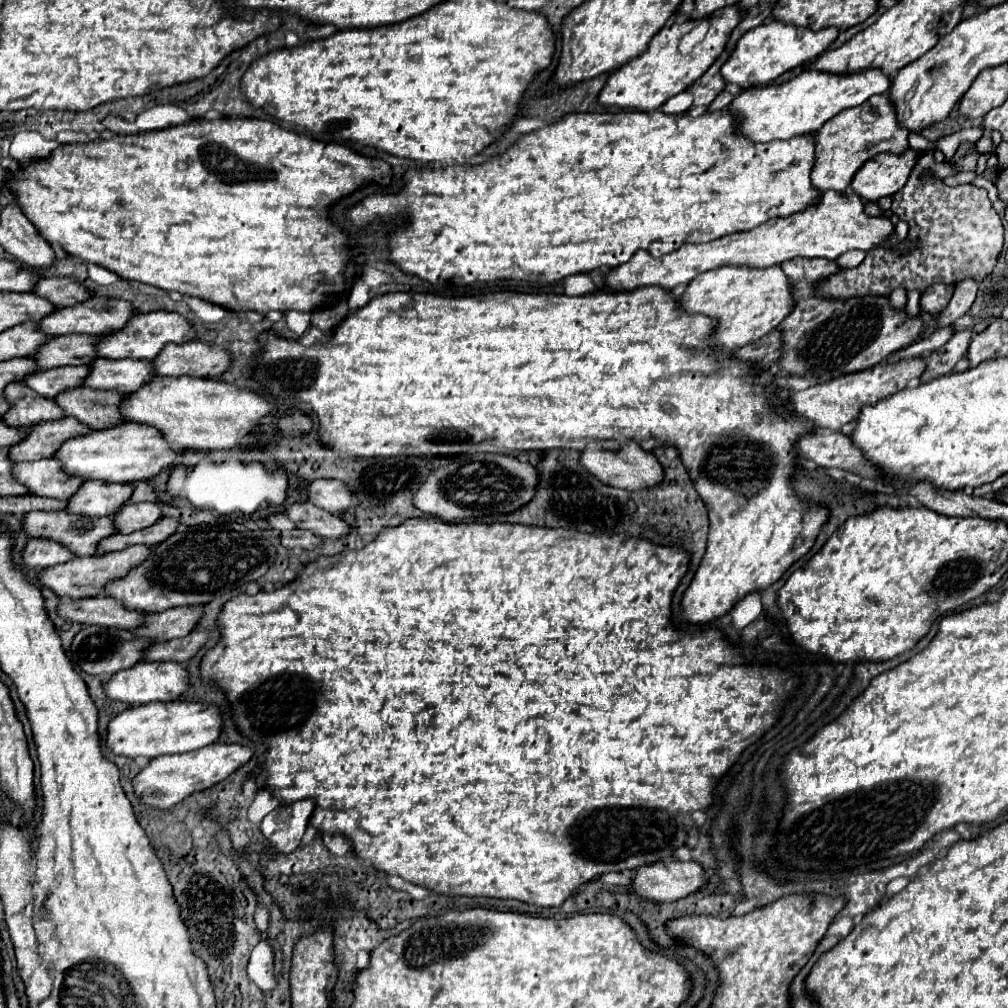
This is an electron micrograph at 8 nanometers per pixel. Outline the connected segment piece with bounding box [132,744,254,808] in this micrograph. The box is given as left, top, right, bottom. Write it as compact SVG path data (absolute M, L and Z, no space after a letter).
M210 744L200 750L192 750L188 754L172 754L172 756L160 756L154 758L132 782L136 796L156 808L172 808L174 804L182 802L186 796L208 790L214 784L226 780L230 774L234 774L238 768L248 764L248 760L254 756L254 750L250 746L242 744Z

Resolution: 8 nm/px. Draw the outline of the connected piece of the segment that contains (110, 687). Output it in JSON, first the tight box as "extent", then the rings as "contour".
{"extent":[104,662,190,704],"contour":[[[140,662],[130,670],[116,672],[110,682],[104,686],[106,694],[114,700],[122,700],[128,704],[146,704],[146,702],[172,702],[180,698],[190,686],[190,674],[180,662]]]}

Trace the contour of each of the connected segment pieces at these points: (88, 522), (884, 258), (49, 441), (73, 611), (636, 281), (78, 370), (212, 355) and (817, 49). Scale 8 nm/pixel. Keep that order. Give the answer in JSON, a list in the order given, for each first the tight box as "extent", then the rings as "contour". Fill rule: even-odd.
[{"extent":[24,510,116,556],"contour":[[[66,510],[60,512],[28,512],[24,516],[24,530],[30,538],[48,538],[60,544],[66,544],[76,556],[100,556],[98,544],[100,540],[116,534],[116,526],[112,518],[92,518],[92,516],[78,516],[68,514]]]},{"extent":[818,152,1002,298],"contour":[[[924,152],[912,170],[908,184],[892,196],[892,212],[910,224],[908,236],[912,240],[918,240],[920,246],[908,254],[884,248],[868,252],[858,268],[842,270],[820,282],[818,294],[828,298],[852,298],[864,294],[888,296],[900,286],[906,290],[924,292],[936,282],[956,284],[964,278],[976,278],[976,282],[984,280],[984,276],[988,276],[988,272],[992,272],[996,266],[996,260],[1002,252],[1002,220],[992,208],[986,190],[974,188],[970,184],[950,188],[942,182],[954,172],[954,164],[936,162],[932,152]],[[926,172],[930,172],[934,178],[922,180]]]},{"extent":[10,418,90,462],"contour":[[[60,418],[54,422],[44,422],[32,426],[32,432],[26,440],[10,448],[12,462],[24,462],[24,460],[42,460],[42,458],[52,458],[58,448],[76,436],[84,436],[90,432],[90,426],[82,424],[76,418]]]},{"extent":[58,596,144,628],"contour":[[[96,596],[86,600],[64,600],[58,606],[58,614],[64,620],[76,620],[84,626],[98,624],[106,628],[138,628],[144,624],[144,612],[128,610],[120,600],[112,600],[110,596]]]},{"extent":[608,190,894,290],"contour":[[[828,190],[822,194],[820,204],[806,208],[804,212],[792,214],[788,218],[768,220],[748,232],[734,232],[716,242],[706,244],[684,244],[684,248],[662,256],[652,258],[648,252],[636,252],[628,264],[620,264],[608,274],[608,286],[614,290],[634,290],[640,286],[662,286],[672,290],[680,284],[688,284],[696,274],[714,270],[724,264],[746,264],[754,268],[766,268],[782,264],[788,258],[826,258],[836,260],[848,250],[872,250],[882,246],[894,234],[894,224],[890,218],[880,216],[872,218],[864,212],[864,202],[856,192],[834,192]]]},{"extent":[22,366,90,398],"contour":[[[72,366],[72,368],[50,368],[50,370],[40,370],[28,378],[22,380],[22,384],[32,384],[28,388],[32,388],[34,392],[38,392],[40,396],[44,398],[54,398],[58,396],[60,392],[66,392],[66,390],[74,390],[74,388],[80,388],[84,386],[84,380],[88,378],[90,374],[90,368],[88,366]]]},{"extent":[152,342,232,378],"contour":[[[188,342],[188,344],[168,344],[160,352],[160,356],[152,362],[158,376],[198,376],[214,374],[212,378],[220,378],[232,364],[232,354],[220,346],[208,346],[202,342]]]},{"extent":[722,20,838,88],"contour":[[[770,20],[762,24],[760,28],[754,28],[746,32],[738,44],[734,54],[728,58],[728,62],[722,68],[722,76],[730,84],[738,84],[742,88],[754,88],[754,86],[766,86],[774,82],[784,72],[802,66],[816,56],[820,56],[828,46],[838,38],[838,28],[822,28],[818,32],[810,28],[800,28],[794,24],[782,24],[778,20]]]}]

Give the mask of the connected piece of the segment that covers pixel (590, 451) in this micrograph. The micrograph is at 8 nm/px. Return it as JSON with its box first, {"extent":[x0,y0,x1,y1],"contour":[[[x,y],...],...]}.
{"extent":[580,442,664,492],"contour":[[[608,442],[608,448],[586,448],[580,456],[580,464],[588,472],[592,472],[600,482],[614,486],[614,488],[628,490],[628,492],[636,492],[642,488],[654,488],[656,484],[660,484],[664,480],[664,468],[656,460],[656,456],[642,450],[640,444],[636,444],[636,442],[626,444],[626,446]]]}

